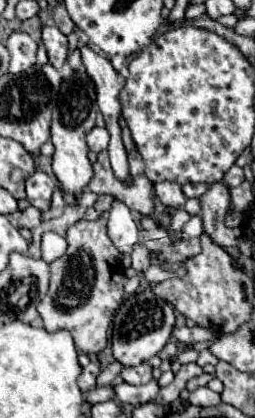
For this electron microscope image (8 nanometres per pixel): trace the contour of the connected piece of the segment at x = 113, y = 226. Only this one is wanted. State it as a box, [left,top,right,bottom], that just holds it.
[106,201,138,253]

